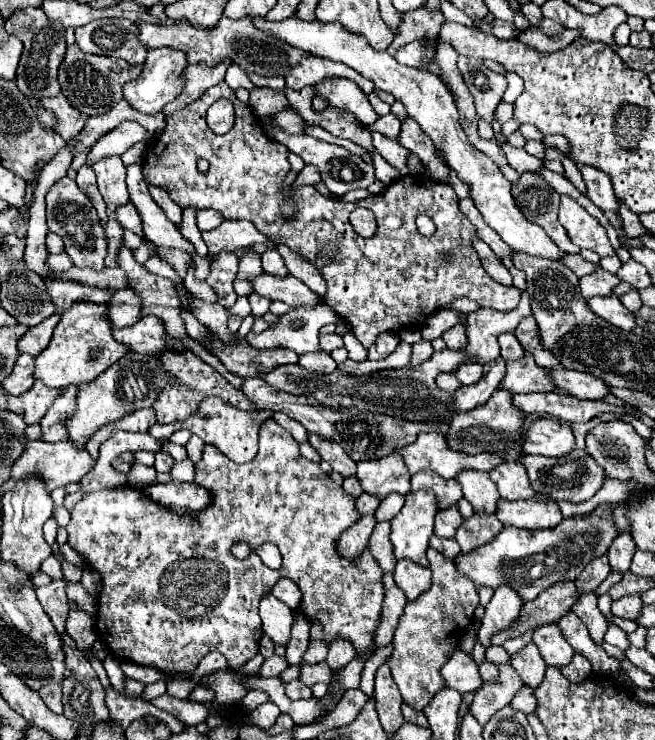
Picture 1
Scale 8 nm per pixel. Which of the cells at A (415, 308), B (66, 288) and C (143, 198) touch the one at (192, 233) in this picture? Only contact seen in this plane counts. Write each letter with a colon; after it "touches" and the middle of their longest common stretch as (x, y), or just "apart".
A: touches (192, 207)
B: apart
C: touches (188, 240)

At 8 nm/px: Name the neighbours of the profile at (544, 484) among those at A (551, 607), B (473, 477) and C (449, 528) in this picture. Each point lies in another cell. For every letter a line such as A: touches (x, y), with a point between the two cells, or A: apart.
A: apart
B: apart
C: apart

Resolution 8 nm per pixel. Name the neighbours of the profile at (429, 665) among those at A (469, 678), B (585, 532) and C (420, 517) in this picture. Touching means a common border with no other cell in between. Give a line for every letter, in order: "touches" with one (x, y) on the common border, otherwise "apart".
A: touches (443, 665)
B: touches (462, 574)
C: touches (426, 556)

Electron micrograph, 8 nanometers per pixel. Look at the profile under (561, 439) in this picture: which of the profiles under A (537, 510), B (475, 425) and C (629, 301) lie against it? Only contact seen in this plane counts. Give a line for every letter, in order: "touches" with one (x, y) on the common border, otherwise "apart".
A: apart
B: touches (523, 432)
C: apart

